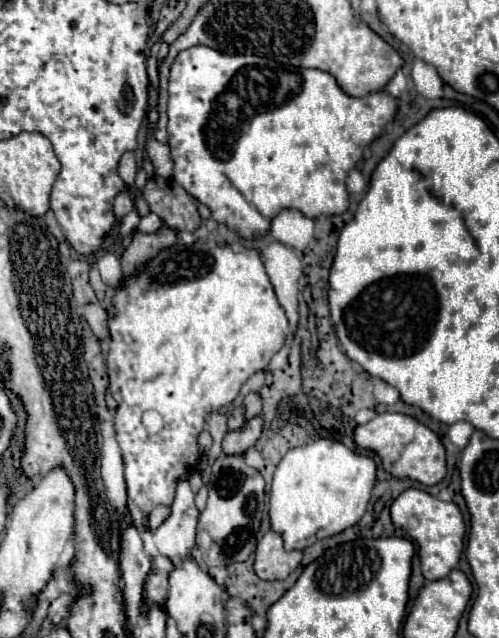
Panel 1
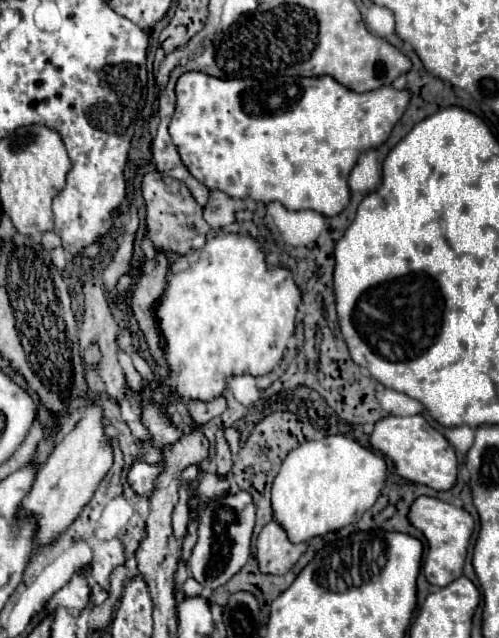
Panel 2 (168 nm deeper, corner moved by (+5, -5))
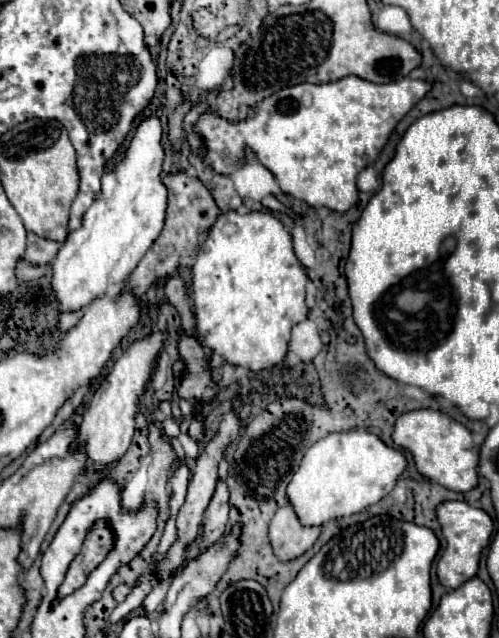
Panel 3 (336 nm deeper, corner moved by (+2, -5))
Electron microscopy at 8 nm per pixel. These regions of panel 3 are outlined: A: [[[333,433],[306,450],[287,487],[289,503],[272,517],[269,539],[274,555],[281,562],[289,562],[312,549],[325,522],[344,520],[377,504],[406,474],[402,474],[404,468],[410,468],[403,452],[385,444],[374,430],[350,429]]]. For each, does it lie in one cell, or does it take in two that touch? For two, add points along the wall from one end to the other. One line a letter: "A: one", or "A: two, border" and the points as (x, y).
A: two, border (288, 503), (304, 525), (321, 526)

